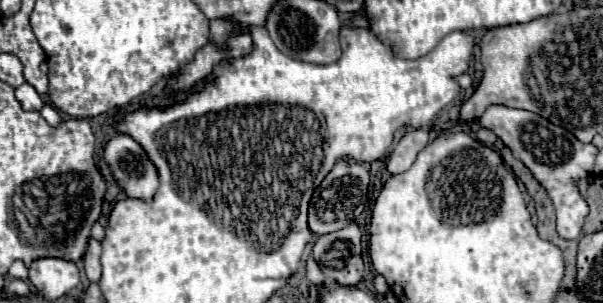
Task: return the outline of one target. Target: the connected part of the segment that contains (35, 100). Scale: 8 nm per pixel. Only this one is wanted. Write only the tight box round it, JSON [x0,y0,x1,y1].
[16,83,44,111]

